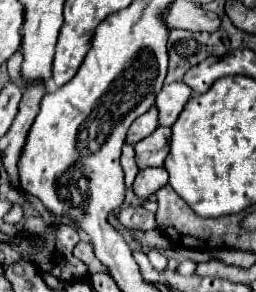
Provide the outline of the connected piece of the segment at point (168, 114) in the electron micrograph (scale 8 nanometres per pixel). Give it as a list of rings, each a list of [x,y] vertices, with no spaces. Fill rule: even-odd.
[[[183,82],[163,86],[155,104],[159,112],[159,126],[171,126],[177,120],[183,106],[187,104],[189,96],[191,96],[191,88],[187,88],[187,84]]]

